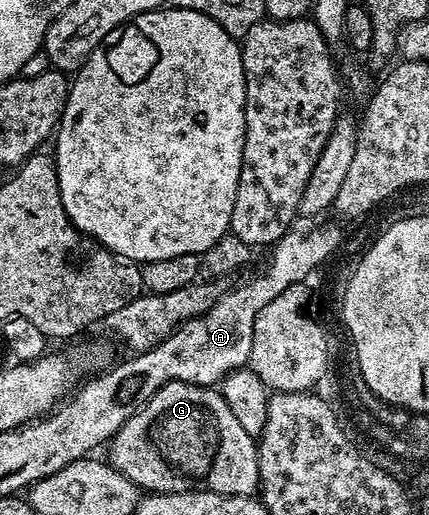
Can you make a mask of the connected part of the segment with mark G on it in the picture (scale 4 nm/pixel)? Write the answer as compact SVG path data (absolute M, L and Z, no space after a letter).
M168 382L109 441L108 462L137 488L150 494L201 490L221 496L254 496L259 491L258 445L255 437L240 427L236 414L224 402L217 387L204 384Z

